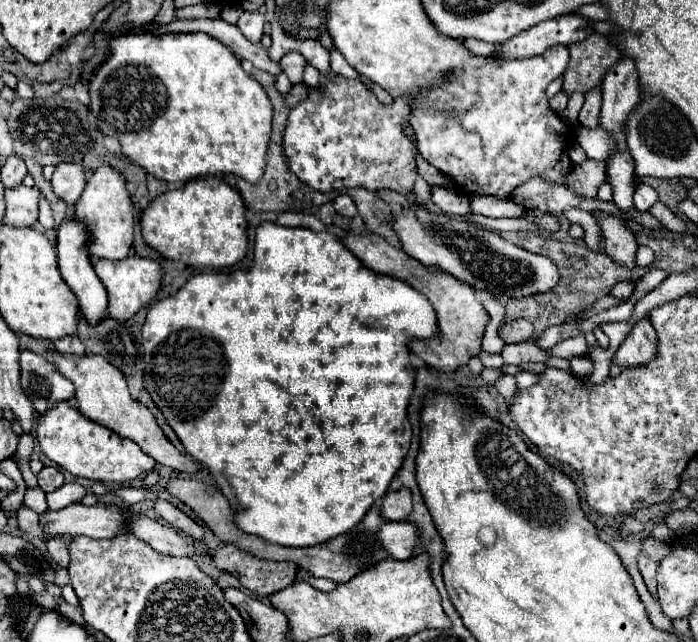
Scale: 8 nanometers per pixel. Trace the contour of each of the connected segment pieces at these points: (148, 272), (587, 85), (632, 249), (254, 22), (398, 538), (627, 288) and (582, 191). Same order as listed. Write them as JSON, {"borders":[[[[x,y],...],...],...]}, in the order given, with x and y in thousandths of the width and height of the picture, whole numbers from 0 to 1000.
{"borders":[[[[185,399],[170,408],[159,405],[139,405],[136,408],[136,427],[148,439],[153,458],[156,458],[156,492],[168,498],[185,498],[191,489],[196,489],[202,480],[208,480],[225,458],[231,445],[231,414],[216,402],[202,399]]],[[[847,50],[838,62],[814,73],[818,97],[807,115],[807,143],[812,150],[832,143],[841,146],[850,137],[861,137],[867,115],[884,100],[890,81],[872,72],[864,53]]],[[[850,327],[847,336],[852,340],[855,352],[861,355],[861,389],[872,396],[881,408],[887,408],[898,421],[910,421],[913,408],[913,377],[910,364],[901,361],[895,346],[872,330]]],[[[348,19],[348,25],[340,34],[342,47],[354,56],[354,62],[370,67],[378,53],[380,28],[371,19]]],[[[549,813],[537,838],[563,872],[583,872],[597,847],[597,822],[586,813]]],[[[887,439],[887,442],[881,442],[881,445],[872,452],[872,461],[898,467],[907,452],[910,452],[910,439]]],[[[838,249],[835,255],[824,259],[812,274],[809,274],[809,290],[821,296],[824,302],[841,308],[852,305],[858,287],[867,283],[867,262],[864,252],[858,249]]]]}

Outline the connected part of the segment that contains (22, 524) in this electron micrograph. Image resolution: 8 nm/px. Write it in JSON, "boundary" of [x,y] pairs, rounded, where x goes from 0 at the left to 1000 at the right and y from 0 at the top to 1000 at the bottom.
{"boundary":[[[33,788],[33,791],[24,794],[21,804],[24,804],[24,810],[27,810],[27,822],[30,822],[33,829],[39,829],[39,832],[44,832],[44,835],[53,835],[53,838],[64,841],[62,829],[56,826],[56,804],[53,804],[47,794],[42,794],[39,788]]]}

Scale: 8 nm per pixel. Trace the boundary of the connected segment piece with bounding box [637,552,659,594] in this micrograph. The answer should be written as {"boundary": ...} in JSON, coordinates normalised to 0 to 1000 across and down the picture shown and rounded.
{"boundary":[[[918,860],[918,863],[915,863],[915,869],[913,869],[913,879],[915,879],[915,891],[918,891],[921,903],[924,903],[927,919],[930,919],[933,925],[938,925],[938,919],[941,919],[938,891],[941,891],[944,875],[941,875],[941,872],[936,872],[936,869],[930,869],[924,860]]]}

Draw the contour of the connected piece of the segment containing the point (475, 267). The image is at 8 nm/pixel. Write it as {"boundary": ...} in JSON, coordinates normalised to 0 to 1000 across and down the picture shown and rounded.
{"boundary":[[[600,324],[595,330],[577,327],[574,333],[566,333],[563,352],[577,377],[577,389],[586,393],[586,399],[597,402],[609,414],[623,414],[655,436],[681,445],[683,452],[698,452],[706,461],[766,461],[792,452],[804,439],[798,414],[784,399],[749,389],[703,358],[675,352],[669,343],[655,343],[649,336],[620,333]]]}

